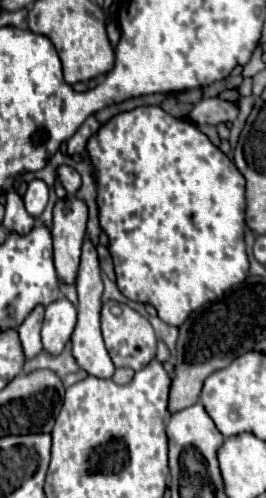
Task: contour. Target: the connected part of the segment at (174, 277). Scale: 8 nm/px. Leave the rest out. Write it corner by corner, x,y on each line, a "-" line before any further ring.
141,106
131,112
117,114
111,118
87,144
87,150
91,154
93,166
95,166
95,176
97,176
97,186
99,186
99,222
109,236
109,252
115,264
115,274
117,274
117,286
121,292
135,302
141,304
151,304
159,312
159,318
171,326
181,326
191,312
197,308
217,300
223,296
225,290
229,290
235,284
241,284
245,280
245,274
249,270
249,260
245,252
245,240
243,240
243,228
245,228
245,178
241,172
237,172
235,164
219,150
215,148
209,138
195,128
189,120
183,118
173,118
159,106

